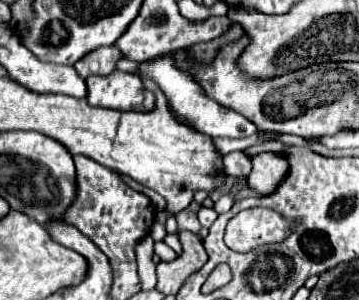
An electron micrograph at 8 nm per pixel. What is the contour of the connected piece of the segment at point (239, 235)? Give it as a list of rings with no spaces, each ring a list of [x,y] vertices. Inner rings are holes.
[[[250,208],[228,222],[224,242],[234,252],[250,252],[256,246],[284,242],[292,228],[294,224],[272,208]]]

